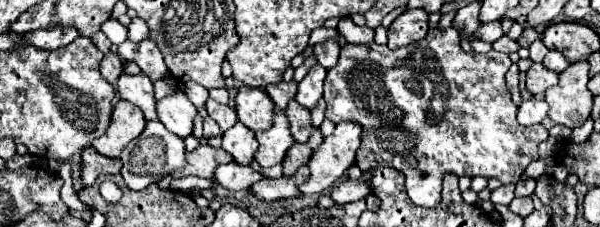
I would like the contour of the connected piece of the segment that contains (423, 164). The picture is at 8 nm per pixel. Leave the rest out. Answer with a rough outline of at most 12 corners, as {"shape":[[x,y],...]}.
{"shape":[[453,26],[345,44],[325,118],[355,164],[433,208],[441,176],[517,184],[549,134],[517,124],[503,52]]}

